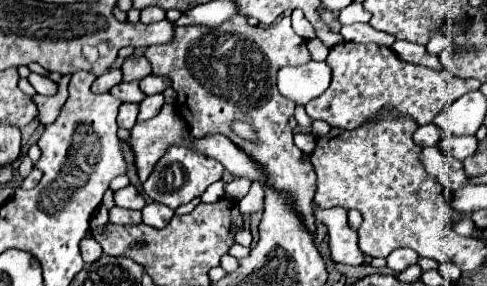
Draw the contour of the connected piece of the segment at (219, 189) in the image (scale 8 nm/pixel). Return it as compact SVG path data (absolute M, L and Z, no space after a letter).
M217 181L213 183L203 195L201 195L201 203L215 203L219 199L225 197L225 183L223 181Z

